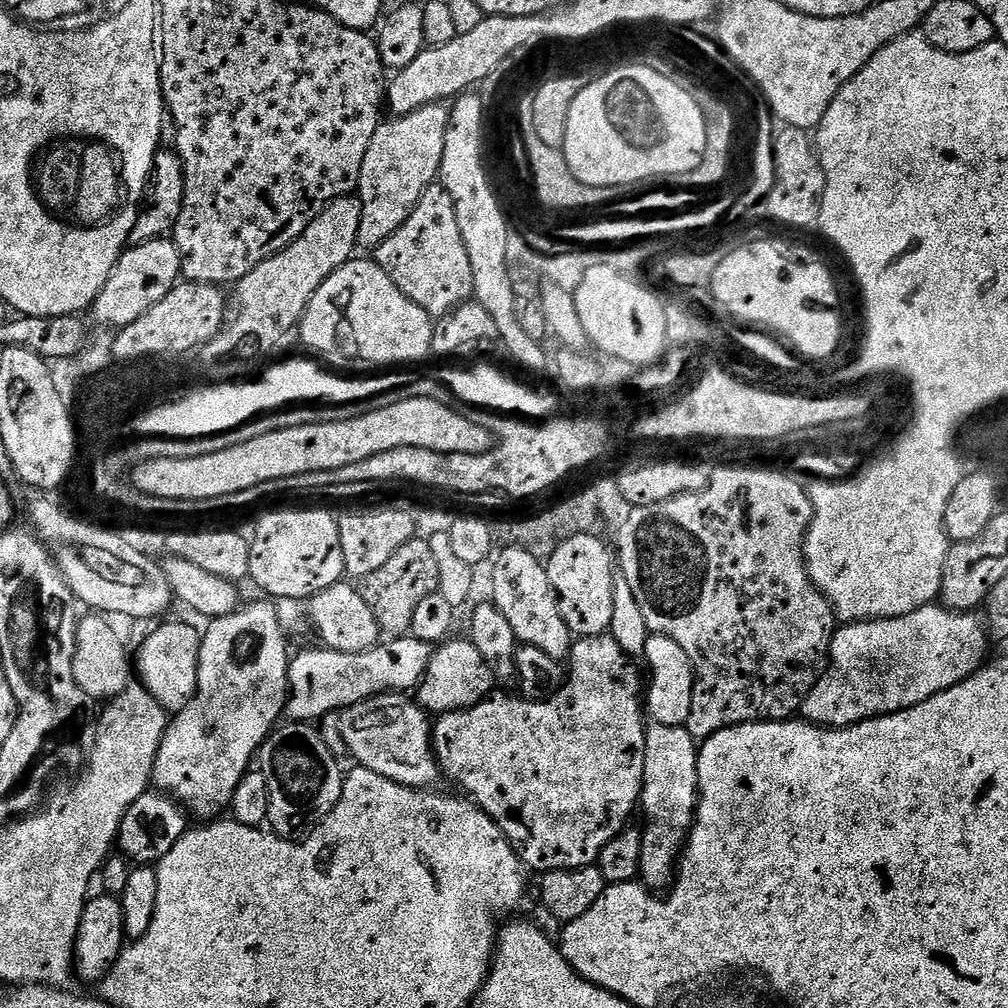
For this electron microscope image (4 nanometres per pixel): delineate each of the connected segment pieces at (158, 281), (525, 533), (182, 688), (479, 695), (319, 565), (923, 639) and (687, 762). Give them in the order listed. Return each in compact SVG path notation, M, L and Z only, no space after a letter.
M161 238L129 247L121 254L106 286L102 286L98 298L92 303L90 315L102 327L112 328L111 330L130 326L130 322L142 318L142 314L146 314L150 306L162 302L162 298L170 294L170 290L181 276L180 255L176 249L175 239Z
M615 479L600 480L529 520L512 520L509 524L493 523L492 543L500 548L521 548L526 550L526 554L534 554L534 558L544 562L554 554L554 550L558 550L558 546L562 546L562 542L570 542L570 538L575 536L589 535L600 516L613 520L613 525L619 526L626 522L632 510L632 505L626 502L626 498L622 498L622 490L618 490Z
M172 620L169 624L160 624L144 640L140 648L140 657L135 657L134 664L138 669L139 683L143 684L144 691L153 696L169 714L175 714L183 710L190 703L198 686L198 662L200 661L201 629L192 624L179 624Z
M452 638L441 643L433 651L428 663L428 669L424 671L424 676L420 680L418 703L429 714L461 712L463 708L472 708L475 704L480 704L493 695L494 688L492 688L492 684L494 685L494 677L490 666L486 666L486 662L482 662L482 654L478 654L478 646L474 646L471 639L468 638L463 638L464 640L456 639Z
M272 512L269 516L261 518L260 525L256 528L256 537L253 535L250 543L252 549L248 576L268 595L265 597L275 598L277 601L304 602L345 579L340 526L337 517L335 515L332 517L328 512Z
M936 602L889 620L845 623L832 635L828 668L806 698L803 719L822 728L848 728L852 724L861 724L863 720L874 720L877 716L889 716L918 706L926 702L926 698L934 698L934 694L942 694L973 676L989 655L988 644L990 637L979 615L971 611L955 612Z
M652 722L647 725L646 762L644 763L644 789L640 792L639 807L644 808L642 823L642 862L639 879L645 888L664 890L676 879L678 861L688 843L688 833L696 821L696 808L700 805L698 786L698 741L688 733L687 727L662 726Z

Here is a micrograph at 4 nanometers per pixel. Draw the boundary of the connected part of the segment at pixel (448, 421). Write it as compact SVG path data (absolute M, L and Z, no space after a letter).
M406 398L402 402L394 402L394 406L382 406L370 414L353 418L344 422L322 422L291 426L290 429L274 430L270 434L262 434L258 438L250 438L250 442L238 442L238 446L218 450L214 454L205 454L194 458L158 458L137 464L130 473L130 479L136 488L154 498L170 500L188 500L198 503L199 500L213 500L230 494L238 494L242 490L250 490L266 482L278 482L279 479L294 478L295 475L314 474L318 471L338 470L339 467L354 466L354 462L366 462L366 458L374 458L374 454L386 454L386 450L399 448L417 448L418 450L434 450L442 454L482 454L494 448L494 436L463 411L455 412L455 407L434 402L434 398Z

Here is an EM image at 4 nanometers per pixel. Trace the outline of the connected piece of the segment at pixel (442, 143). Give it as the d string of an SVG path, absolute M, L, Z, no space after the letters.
M441 102L422 106L422 110L414 110L414 114L385 119L378 126L378 130L374 130L374 138L370 138L370 150L366 150L366 158L362 161L358 189L362 202L362 226L358 226L358 245L361 249L374 250L382 242L386 242L386 238L390 238L390 234L401 228L406 218L410 218L424 191L437 183L442 150L446 146L449 115L449 105Z

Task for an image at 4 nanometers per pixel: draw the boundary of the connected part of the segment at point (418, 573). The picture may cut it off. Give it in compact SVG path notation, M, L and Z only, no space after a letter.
M413 538L406 542L406 546L402 546L402 550L398 550L379 570L374 570L374 574L363 577L362 591L366 606L370 606L381 633L392 638L407 633L412 627L414 610L418 607L418 602L440 591L438 562L430 551L427 539Z

